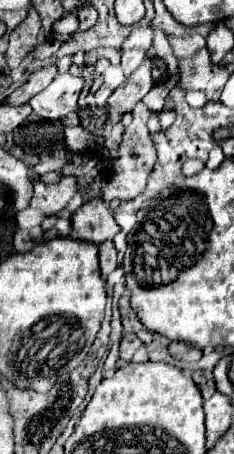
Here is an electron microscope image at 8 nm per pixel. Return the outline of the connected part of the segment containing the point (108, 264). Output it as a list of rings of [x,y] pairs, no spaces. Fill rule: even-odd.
[[[104,241],[104,243],[100,243],[98,249],[100,249],[100,271],[102,271],[102,277],[106,277],[112,269],[118,267],[118,263],[116,263],[116,255],[118,255],[118,251],[114,249],[112,241]]]

